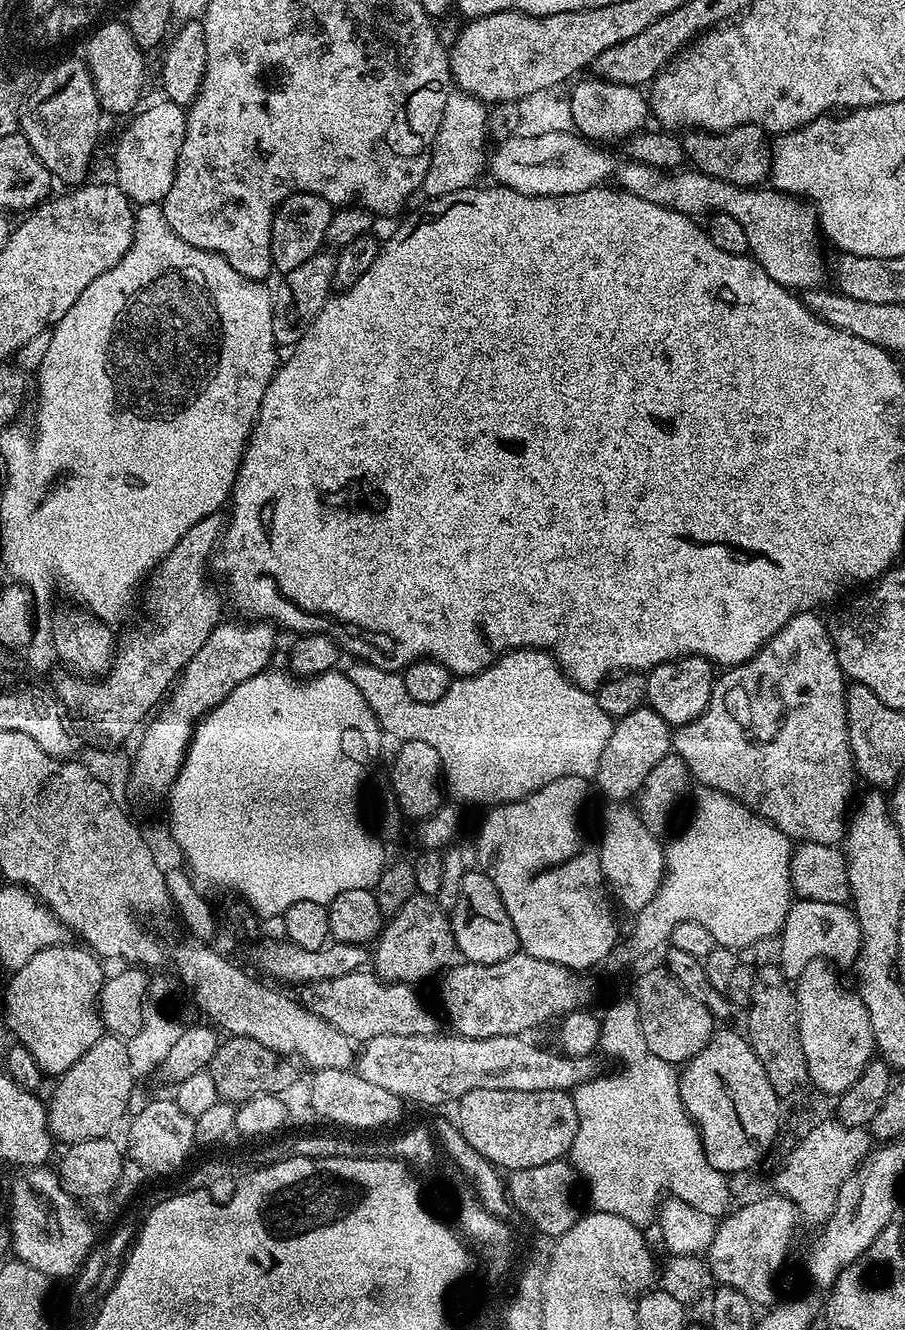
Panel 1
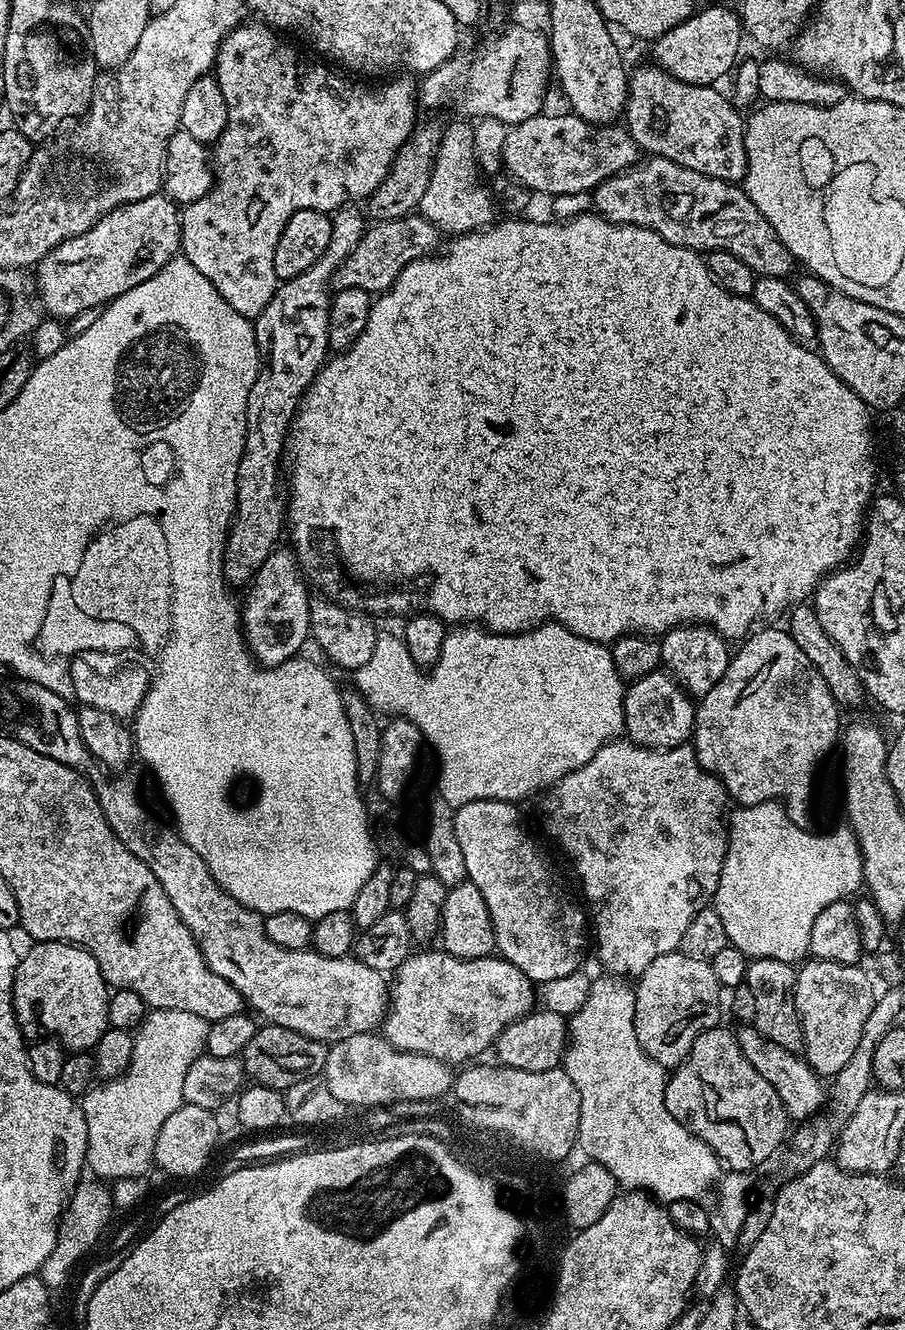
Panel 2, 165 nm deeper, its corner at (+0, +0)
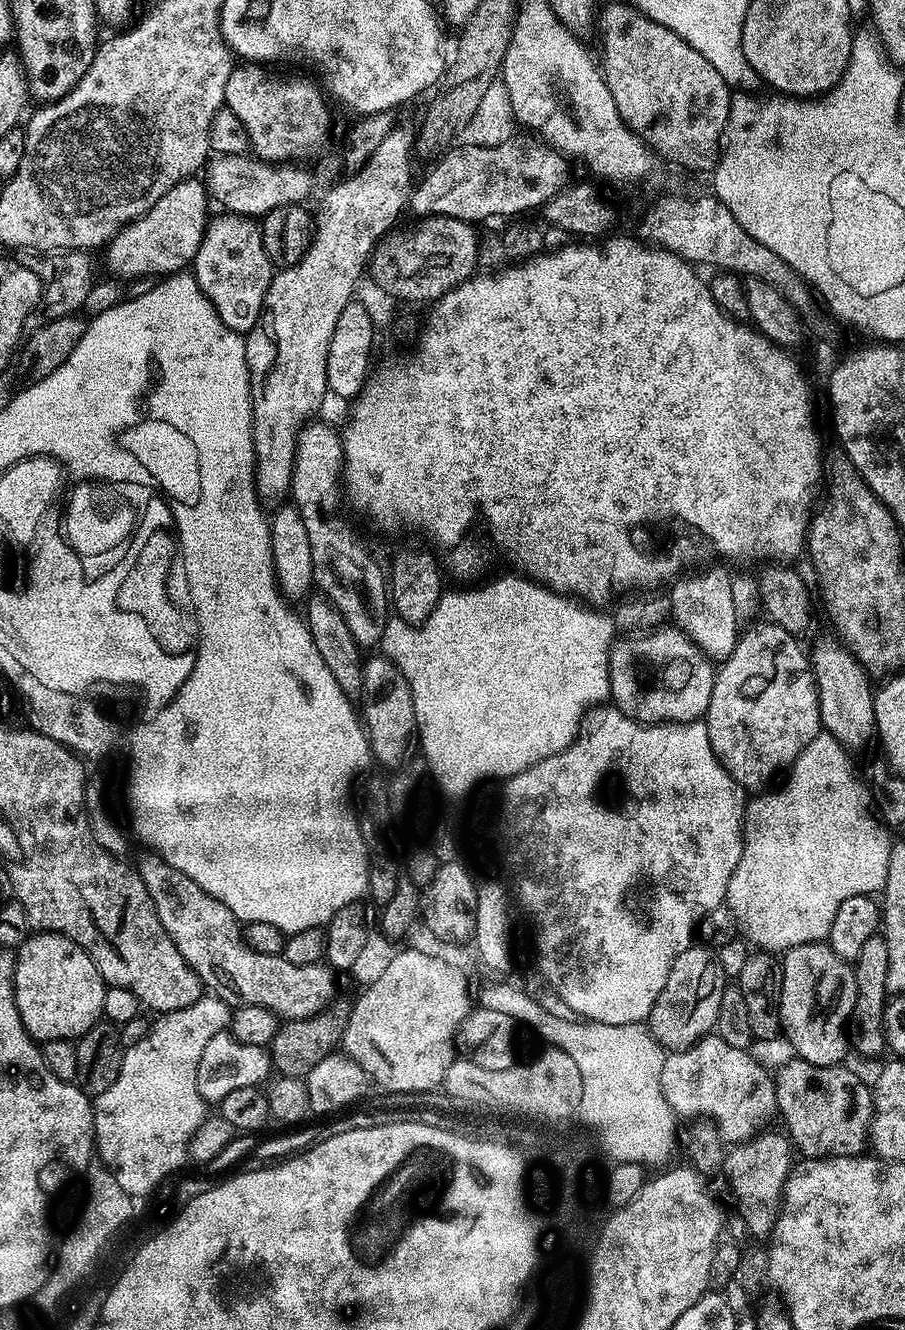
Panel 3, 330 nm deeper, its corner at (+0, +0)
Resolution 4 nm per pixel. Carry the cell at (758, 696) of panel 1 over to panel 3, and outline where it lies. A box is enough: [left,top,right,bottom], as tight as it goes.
[706,622,822,790]

